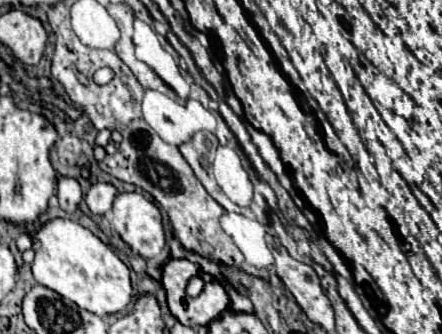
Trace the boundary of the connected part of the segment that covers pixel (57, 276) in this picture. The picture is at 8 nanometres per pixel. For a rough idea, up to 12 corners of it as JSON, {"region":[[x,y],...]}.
{"region":[[89,229],[35,231],[33,277],[99,317],[133,299],[129,267]]}

